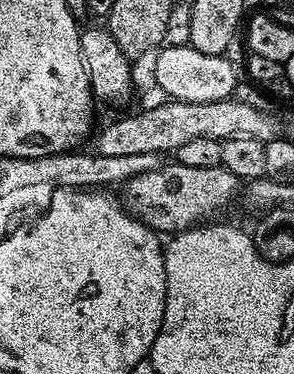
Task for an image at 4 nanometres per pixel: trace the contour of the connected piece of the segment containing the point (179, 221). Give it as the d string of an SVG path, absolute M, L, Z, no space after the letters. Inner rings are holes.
M181 162L171 165L162 164L156 170L142 172L142 176L134 176L122 186L124 209L164 236L211 223L215 214L222 213L235 200L236 189L242 186L241 179L236 178L224 165L206 168L187 166Z

